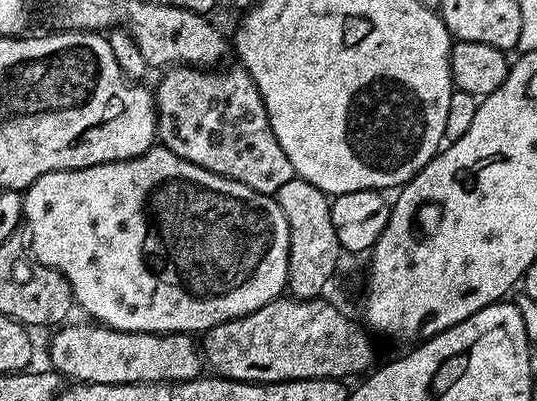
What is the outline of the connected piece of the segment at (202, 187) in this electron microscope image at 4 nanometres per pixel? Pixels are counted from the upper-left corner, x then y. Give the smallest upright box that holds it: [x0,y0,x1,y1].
[23,145,290,333]

